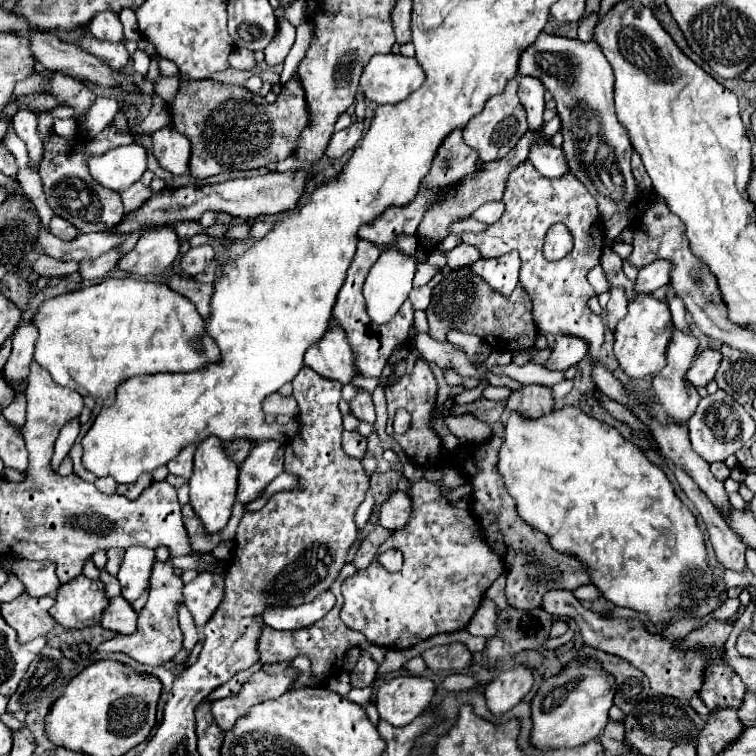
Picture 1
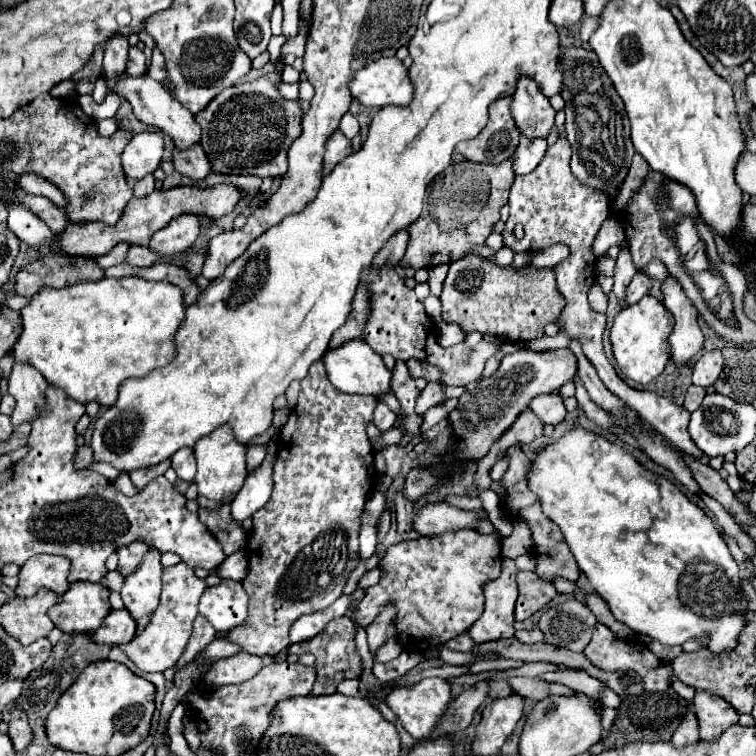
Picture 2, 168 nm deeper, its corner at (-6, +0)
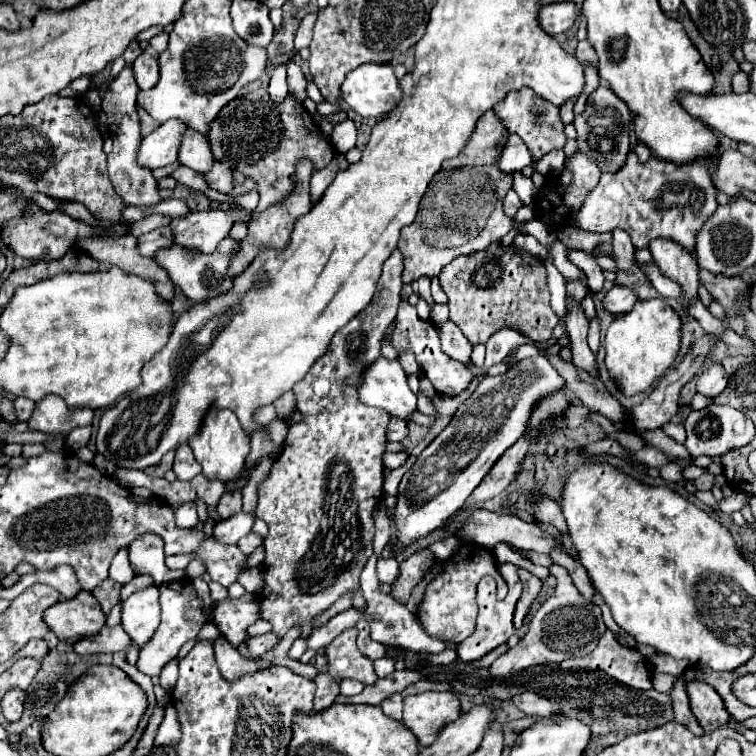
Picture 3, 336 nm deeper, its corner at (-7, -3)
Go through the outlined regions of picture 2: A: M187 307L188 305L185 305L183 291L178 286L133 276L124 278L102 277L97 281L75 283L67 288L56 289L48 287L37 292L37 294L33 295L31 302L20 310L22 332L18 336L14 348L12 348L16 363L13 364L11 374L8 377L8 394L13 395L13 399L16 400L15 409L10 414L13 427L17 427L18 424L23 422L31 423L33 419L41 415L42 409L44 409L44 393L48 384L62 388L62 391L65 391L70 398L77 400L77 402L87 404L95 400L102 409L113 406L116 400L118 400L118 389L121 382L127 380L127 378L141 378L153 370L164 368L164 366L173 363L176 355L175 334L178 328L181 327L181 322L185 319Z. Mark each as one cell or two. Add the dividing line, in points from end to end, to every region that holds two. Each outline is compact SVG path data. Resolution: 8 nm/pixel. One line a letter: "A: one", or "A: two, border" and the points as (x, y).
A: two, border (16, 362), (18, 360), (27, 361), (48, 383)

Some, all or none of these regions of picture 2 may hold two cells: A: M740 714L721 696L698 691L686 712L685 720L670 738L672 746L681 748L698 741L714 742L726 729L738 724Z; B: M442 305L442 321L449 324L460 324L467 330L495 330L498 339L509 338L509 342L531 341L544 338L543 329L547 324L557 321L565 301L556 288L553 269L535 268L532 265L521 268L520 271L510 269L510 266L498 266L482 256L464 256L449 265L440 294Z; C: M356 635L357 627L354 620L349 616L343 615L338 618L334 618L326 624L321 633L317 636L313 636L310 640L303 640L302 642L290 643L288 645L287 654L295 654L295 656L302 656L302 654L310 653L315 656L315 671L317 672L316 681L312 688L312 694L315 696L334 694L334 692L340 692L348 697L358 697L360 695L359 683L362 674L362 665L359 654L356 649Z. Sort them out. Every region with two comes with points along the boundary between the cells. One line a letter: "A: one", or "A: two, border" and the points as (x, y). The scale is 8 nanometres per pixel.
A: two, border (691, 706), (697, 720), (697, 733), (700, 740)
B: one
C: two, border (359, 679), (356, 677), (343, 679), (336, 686), (336, 691)

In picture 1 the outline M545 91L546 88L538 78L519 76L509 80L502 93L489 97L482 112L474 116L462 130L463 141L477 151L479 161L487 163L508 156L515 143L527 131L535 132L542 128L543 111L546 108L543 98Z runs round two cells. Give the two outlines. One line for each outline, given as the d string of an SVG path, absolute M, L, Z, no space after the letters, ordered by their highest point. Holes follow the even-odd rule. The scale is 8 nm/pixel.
M519 76L518 82L518 98L527 115L528 131L535 132L544 124L543 111L546 102L543 96L546 88L543 87L541 80L534 76Z
M518 77L509 80L504 91L489 97L482 112L462 130L463 141L477 151L479 161L487 163L508 156L515 143L528 131L527 115L518 98L518 84Z

